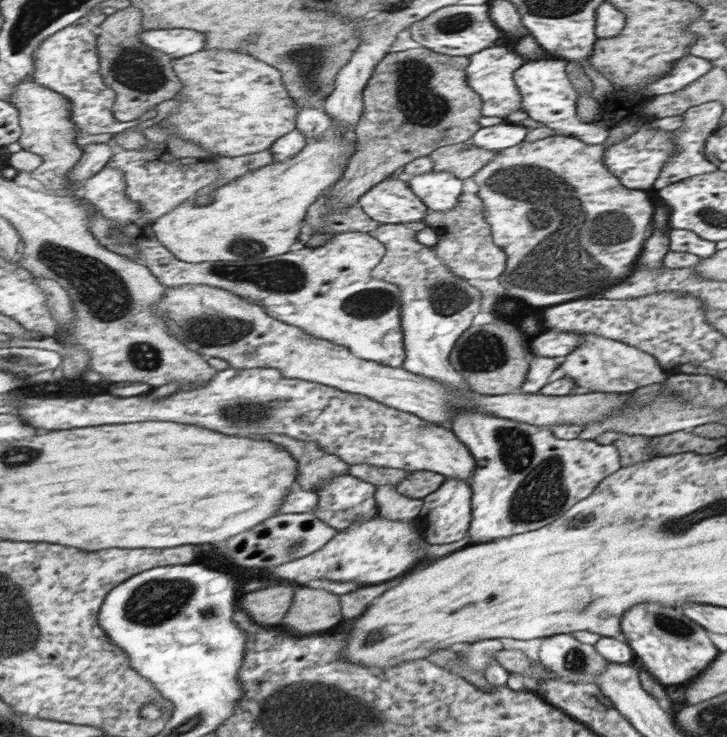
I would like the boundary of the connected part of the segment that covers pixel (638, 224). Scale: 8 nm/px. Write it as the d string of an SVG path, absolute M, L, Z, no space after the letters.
M642 114L624 117L612 128L609 141L602 145L592 146L572 136L558 135L536 142L522 140L498 151L474 174L474 181L480 186L488 184L492 192L508 198L554 208L562 218L560 226L506 276L509 296L519 300L523 306L554 306L580 297L595 296L630 276L634 260L640 254L640 242L648 238L644 232L648 230L654 206L646 192L626 188L617 175L610 174L605 164L606 147L649 123L650 120Z

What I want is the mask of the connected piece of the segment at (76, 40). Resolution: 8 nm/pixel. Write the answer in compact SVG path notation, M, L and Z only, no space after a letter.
M72 24L54 36L50 36L34 54L38 83L64 94L72 100L74 122L78 122L79 135L119 133L136 127L141 122L121 122L117 120L114 106L117 92L105 82L101 74L102 60L98 50L99 31L90 24Z

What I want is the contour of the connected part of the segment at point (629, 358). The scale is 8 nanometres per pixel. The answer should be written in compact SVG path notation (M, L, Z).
M581 334L583 342L567 357L562 358L560 370L566 378L574 380L572 394L609 393L632 394L644 386L664 383L668 372L660 366L652 354L618 340L610 340L596 334Z

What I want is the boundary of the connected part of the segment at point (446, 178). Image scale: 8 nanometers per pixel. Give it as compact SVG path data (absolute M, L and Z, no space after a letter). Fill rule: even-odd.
M434 170L416 176L407 176L406 181L413 193L422 199L430 211L446 211L458 205L465 186L460 178L450 172Z

